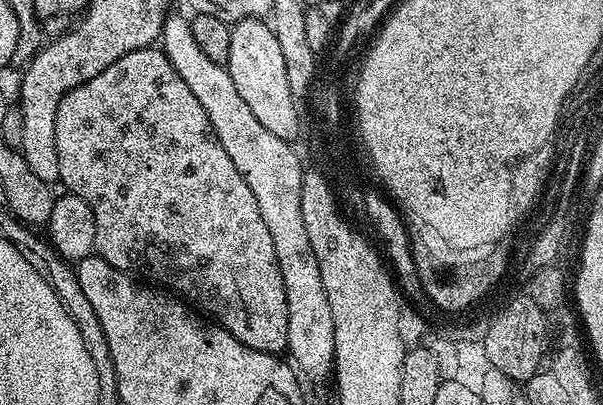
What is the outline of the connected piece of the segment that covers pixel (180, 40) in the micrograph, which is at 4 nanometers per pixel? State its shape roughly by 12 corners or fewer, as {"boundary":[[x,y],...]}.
{"boundary":[[186,16],[161,48],[269,227],[289,311],[286,352],[335,368],[333,311],[301,219],[305,166],[249,111]]}

